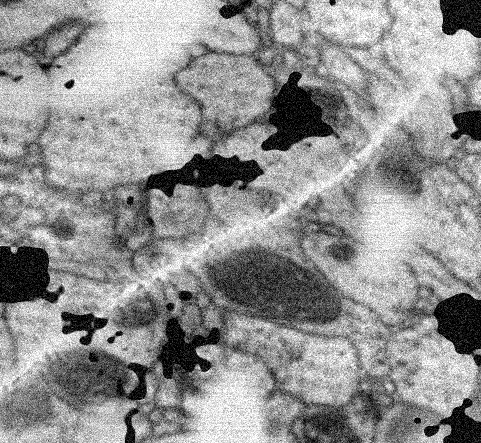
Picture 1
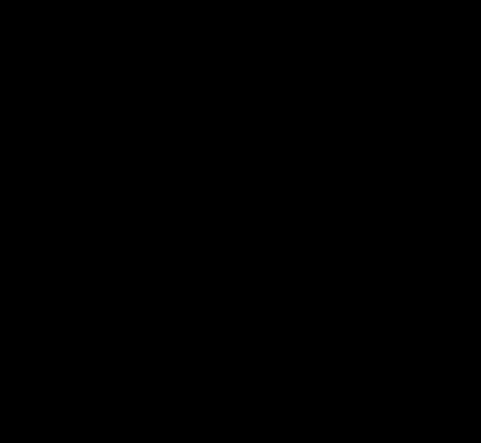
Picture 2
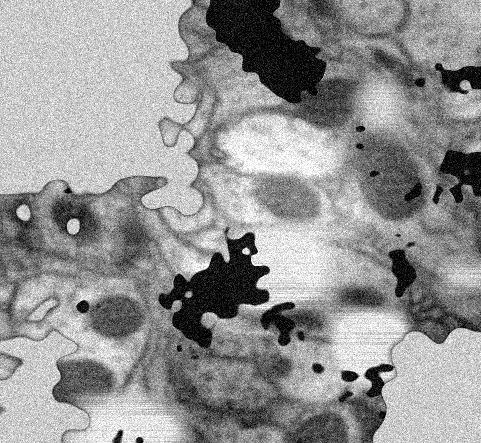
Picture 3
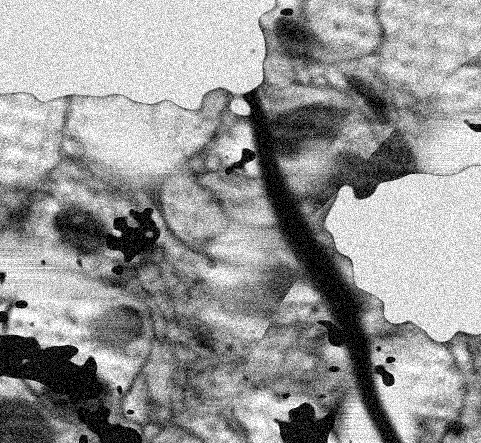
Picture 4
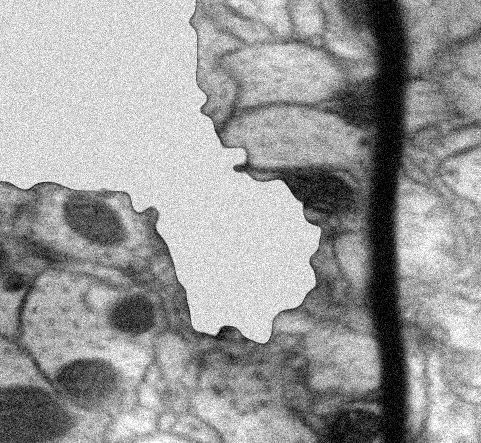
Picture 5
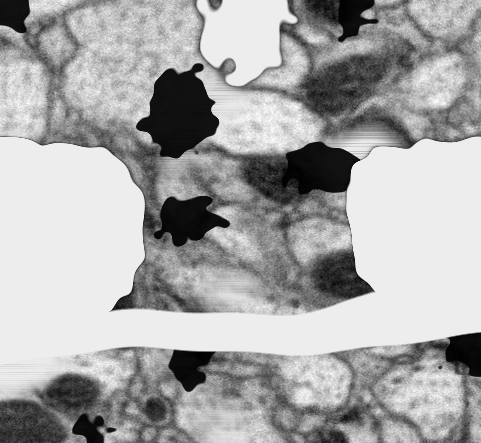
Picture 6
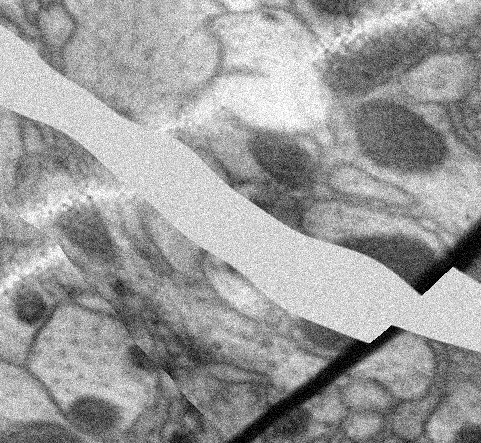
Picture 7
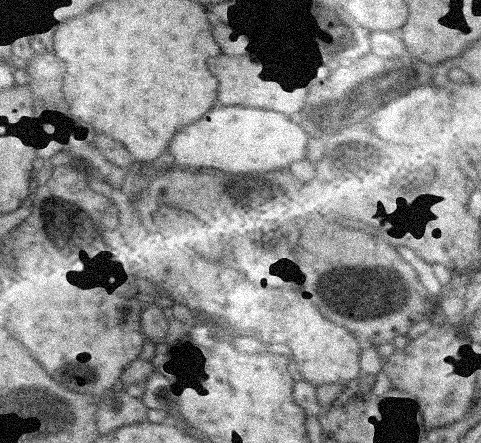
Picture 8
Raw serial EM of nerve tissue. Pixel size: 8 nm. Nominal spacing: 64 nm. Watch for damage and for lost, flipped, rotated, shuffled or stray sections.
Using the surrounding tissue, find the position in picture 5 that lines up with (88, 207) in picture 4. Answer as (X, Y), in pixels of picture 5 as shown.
(95, 199)

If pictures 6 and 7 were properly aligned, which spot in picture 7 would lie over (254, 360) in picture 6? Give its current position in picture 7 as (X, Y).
(243, 366)

